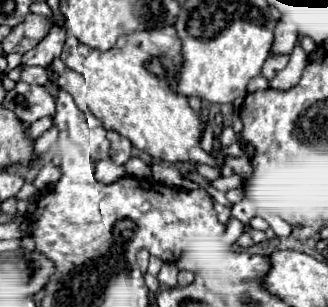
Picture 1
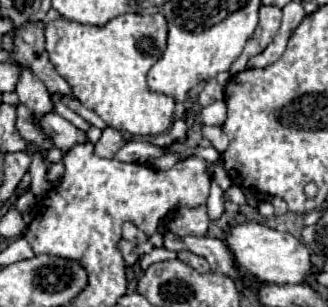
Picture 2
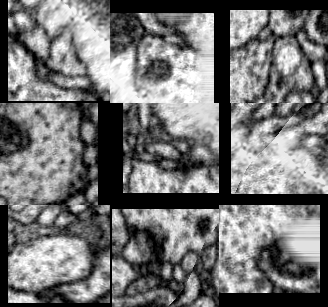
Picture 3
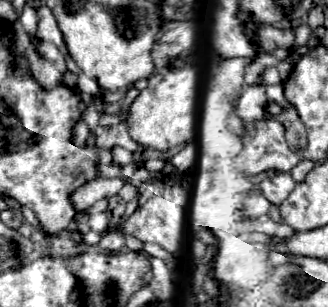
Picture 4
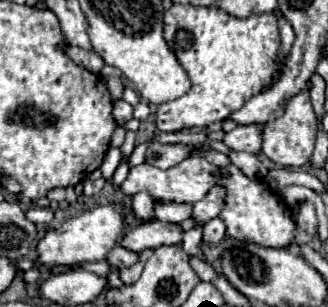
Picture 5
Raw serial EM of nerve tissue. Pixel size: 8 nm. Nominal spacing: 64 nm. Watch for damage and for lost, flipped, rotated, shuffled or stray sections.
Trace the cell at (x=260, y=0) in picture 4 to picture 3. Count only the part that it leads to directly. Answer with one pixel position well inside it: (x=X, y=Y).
(x=327, y=22)

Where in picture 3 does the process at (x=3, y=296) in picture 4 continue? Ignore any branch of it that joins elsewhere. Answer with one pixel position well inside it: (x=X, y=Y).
(x=37, y=264)

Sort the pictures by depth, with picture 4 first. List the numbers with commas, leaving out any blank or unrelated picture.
4, 1, 3, 2, 5

